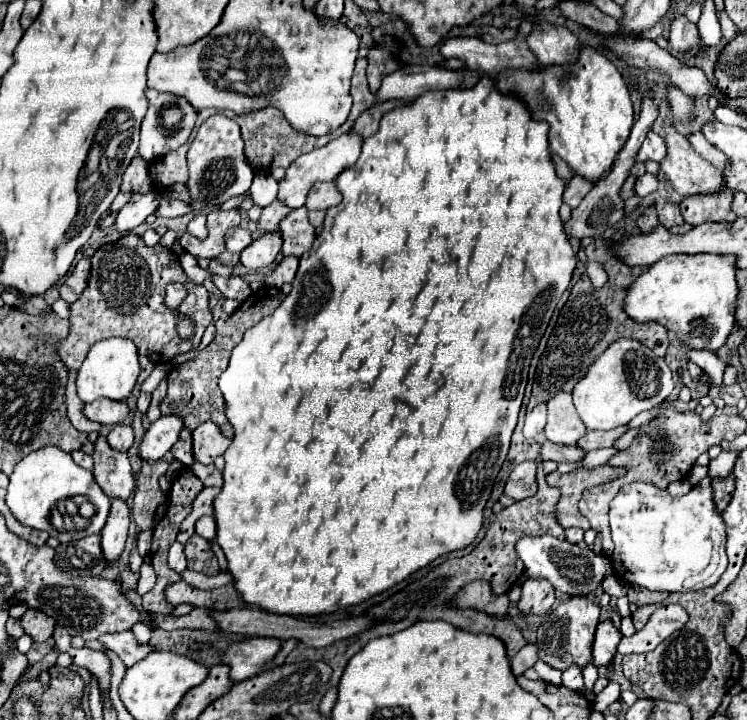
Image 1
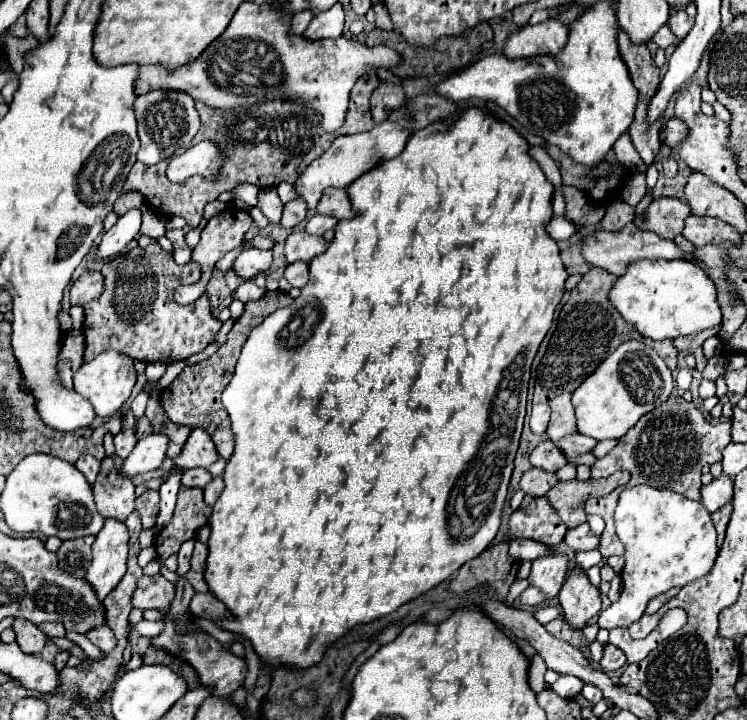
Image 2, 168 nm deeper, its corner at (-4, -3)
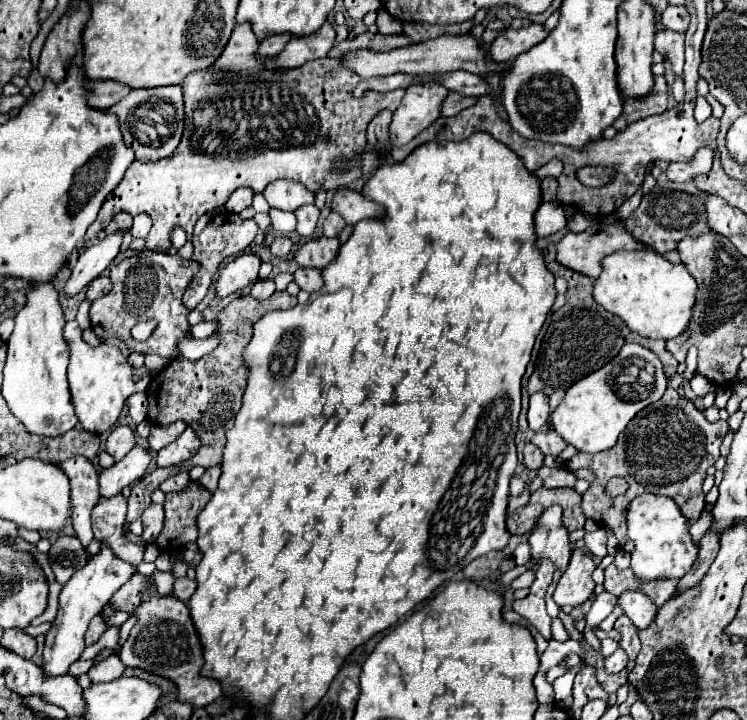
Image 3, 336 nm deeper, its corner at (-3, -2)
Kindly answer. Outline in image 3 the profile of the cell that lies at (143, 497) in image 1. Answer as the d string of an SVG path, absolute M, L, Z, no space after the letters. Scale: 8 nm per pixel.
M150 503L146 507L146 511L142 513L142 523L144 523L144 533L142 537L150 543L156 541L158 533L162 531L162 525L164 525L164 509L162 505L156 505L156 503Z

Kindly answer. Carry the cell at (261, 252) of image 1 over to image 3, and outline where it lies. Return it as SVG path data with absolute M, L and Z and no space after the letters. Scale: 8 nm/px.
M254 253L238 255L220 271L220 277L216 281L216 293L220 297L226 297L248 285L254 285L254 281L258 281L260 265L262 265L262 261Z

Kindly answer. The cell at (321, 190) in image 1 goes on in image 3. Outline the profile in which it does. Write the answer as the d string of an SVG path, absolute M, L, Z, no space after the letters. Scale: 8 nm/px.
M348 187L336 189L336 193L332 197L332 211L342 215L346 225L356 225L356 221L362 221L362 219L368 219L374 215L382 215L380 205L368 201L358 191L352 191Z

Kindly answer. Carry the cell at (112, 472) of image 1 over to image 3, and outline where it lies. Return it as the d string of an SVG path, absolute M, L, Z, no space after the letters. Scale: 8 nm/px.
M122 493L108 499L102 497L92 509L92 529L94 529L94 537L100 543L108 543L120 559L136 567L142 561L144 549L140 545L132 545L122 535L126 509L128 509L128 501Z

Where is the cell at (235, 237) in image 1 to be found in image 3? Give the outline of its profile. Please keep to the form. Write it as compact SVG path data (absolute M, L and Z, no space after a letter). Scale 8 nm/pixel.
M278 235L278 237L274 237L274 241L270 243L270 251L272 251L272 255L276 255L276 257L288 255L290 249L292 249L292 241L290 241L290 237L286 237L286 235Z

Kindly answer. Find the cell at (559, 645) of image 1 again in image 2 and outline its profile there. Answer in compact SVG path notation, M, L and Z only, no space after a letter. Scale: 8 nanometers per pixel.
M575 566L569 572L559 592L559 602L563 608L565 620L573 628L583 628L585 622L591 620L601 610L599 590L589 582L587 574L579 566Z

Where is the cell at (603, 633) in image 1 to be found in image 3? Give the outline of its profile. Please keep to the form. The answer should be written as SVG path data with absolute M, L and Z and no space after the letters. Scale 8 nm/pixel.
M616 649L610 657L604 659L604 665L606 665L606 673L620 673L628 665L628 657L622 649Z

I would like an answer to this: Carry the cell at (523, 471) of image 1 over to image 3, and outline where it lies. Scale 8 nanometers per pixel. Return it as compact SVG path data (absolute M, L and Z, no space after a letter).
M542 467L538 469L538 477L544 481L544 487L554 489L554 487L574 487L576 477L568 469L552 469L552 467Z

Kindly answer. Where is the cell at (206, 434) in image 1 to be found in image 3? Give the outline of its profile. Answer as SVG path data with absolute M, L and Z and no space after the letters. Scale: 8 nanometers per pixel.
M186 429L174 443L166 445L166 449L160 449L158 453L158 467L172 467L172 465L178 465L190 457L194 457L200 449L200 439L196 435L194 429Z

